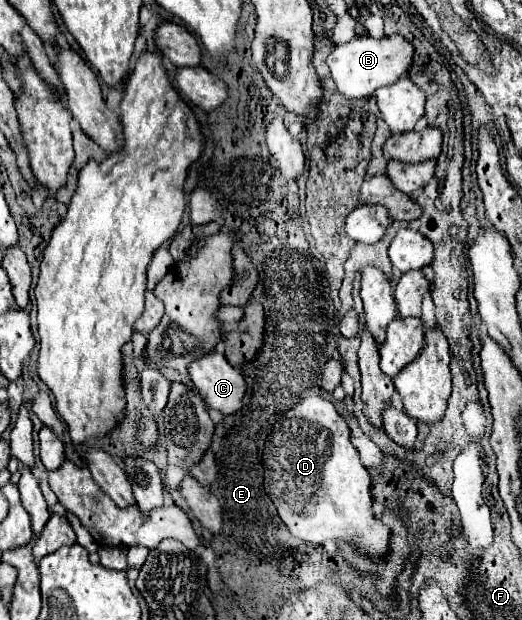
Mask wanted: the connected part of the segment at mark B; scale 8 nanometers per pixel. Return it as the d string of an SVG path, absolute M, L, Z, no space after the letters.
M356 35L346 45L336 45L326 63L332 71L338 91L346 99L360 99L360 97L372 97L378 87L398 81L398 77L402 77L410 69L412 59L414 59L414 47L400 35L384 35L382 39Z

